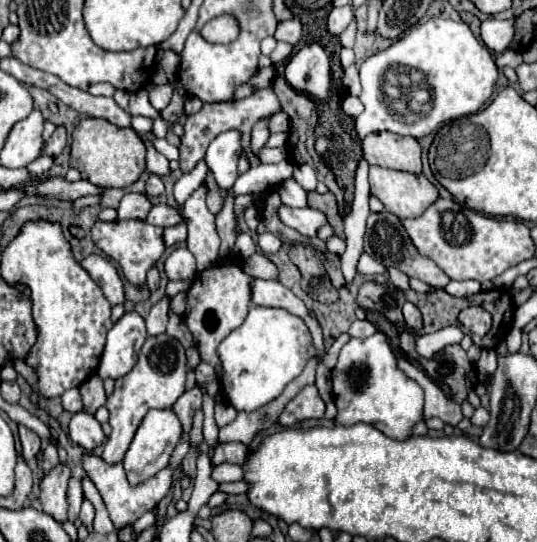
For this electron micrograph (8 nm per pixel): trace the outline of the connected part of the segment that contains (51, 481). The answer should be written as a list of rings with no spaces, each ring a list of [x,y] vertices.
[[[59,463],[53,467],[43,479],[41,479],[41,493],[39,501],[43,505],[43,511],[57,519],[59,523],[67,519],[67,501],[65,501],[65,491],[67,483],[71,477],[71,469],[65,463]]]

